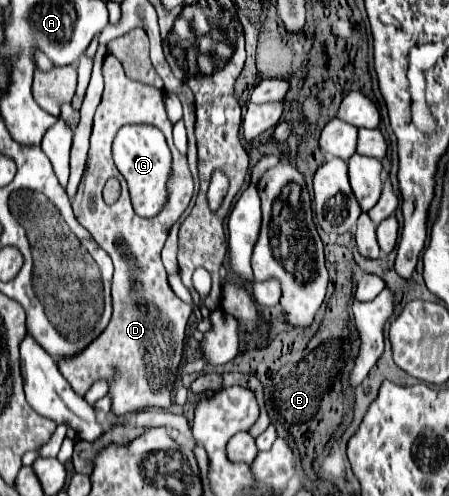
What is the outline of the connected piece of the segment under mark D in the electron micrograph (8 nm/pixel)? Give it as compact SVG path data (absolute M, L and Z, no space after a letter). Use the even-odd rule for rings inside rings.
M111 53L105 57L103 77L105 91L93 119L85 177L73 201L73 213L77 221L91 233L91 237L101 245L101 249L107 251L115 265L111 283L113 315L105 331L95 341L91 341L81 353L77 353L77 357L59 357L57 367L79 395L85 395L97 379L107 379L111 383L109 393L113 397L113 413L125 415L149 407L165 409L173 403L171 393L173 383L179 375L179 365L183 361L185 327L193 311L171 291L165 267L161 263L161 249L171 225L189 205L189 199L193 195L193 179L185 155L179 155L173 145L173 125L167 119L163 107L163 93L155 87L131 81L117 57L113 57ZM129 123L149 123L157 127L165 135L171 149L172 172L167 182L169 197L165 209L161 209L161 215L157 217L137 217L125 179L115 169L111 157L113 137L123 125ZM111 177L117 177L121 181L121 197L113 205L107 205L101 197L101 191Z

